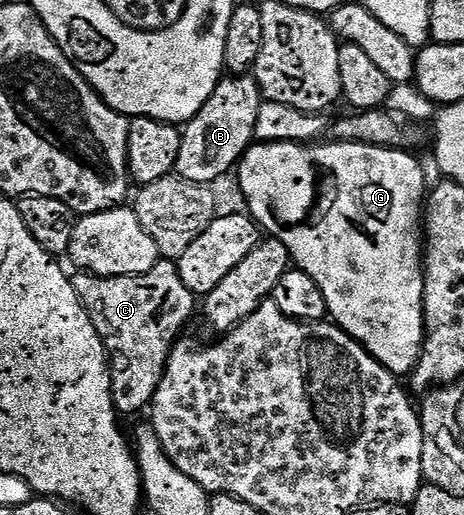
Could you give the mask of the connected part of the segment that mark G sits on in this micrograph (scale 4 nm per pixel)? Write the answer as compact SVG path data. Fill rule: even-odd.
M339 141L317 142L315 145L305 145L302 143L269 143L266 151L268 155L264 155L260 159L260 167L256 167L252 171L252 175L256 179L244 179L240 183L240 191L248 198L247 214L251 215L261 228L269 236L275 237L282 241L282 245L286 245L291 262L295 264L301 271L305 271L310 278L318 285L318 289L322 289L322 297L326 297L326 305L328 306L328 315L334 320L337 327L341 327L347 335L357 339L361 345L366 348L371 355L383 365L387 371L392 372L397 377L404 377L415 368L416 362L419 361L424 350L424 268L422 266L422 204L426 199L426 187L424 191L424 171L420 168L420 163L415 159L415 154L409 153L404 149L393 149L390 147L371 147L368 143L341 143Z

